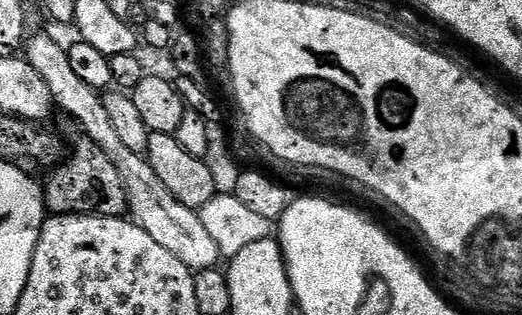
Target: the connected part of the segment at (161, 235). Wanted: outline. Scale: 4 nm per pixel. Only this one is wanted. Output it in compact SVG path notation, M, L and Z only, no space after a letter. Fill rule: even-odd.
M29 36L26 41L28 64L32 65L34 71L46 83L46 87L52 93L53 102L59 108L61 105L84 128L83 136L98 146L120 172L120 177L124 180L124 190L128 193L127 212L131 220L141 225L146 235L150 235L150 239L158 243L158 247L166 247L166 251L170 251L170 255L174 255L174 259L178 259L188 269L203 271L219 266L219 261L222 260L221 251L206 235L197 210L187 209L185 205L178 203L178 199L174 199L174 195L170 195L170 191L162 187L158 175L154 175L154 169L147 156L130 151L129 147L118 139L101 96L74 75L67 52L62 45L60 49L59 43L51 41L48 37L31 37Z

